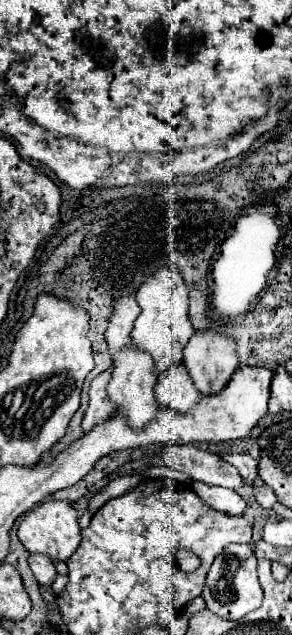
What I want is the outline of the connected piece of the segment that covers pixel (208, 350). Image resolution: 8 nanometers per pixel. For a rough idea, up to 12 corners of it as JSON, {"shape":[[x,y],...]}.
{"shape":[[193,334],[185,366],[201,396],[215,396],[239,368],[231,338]]}

